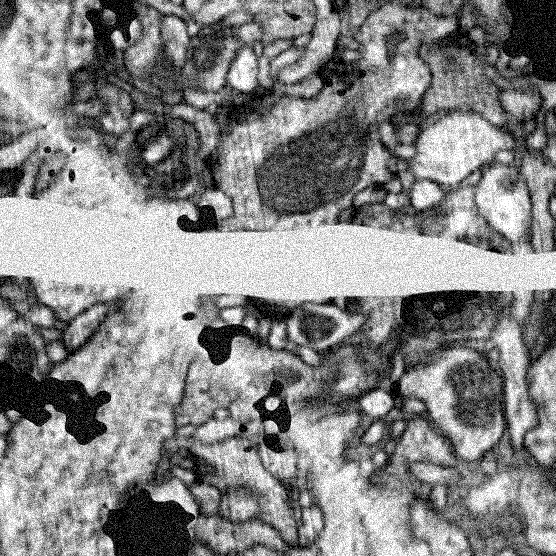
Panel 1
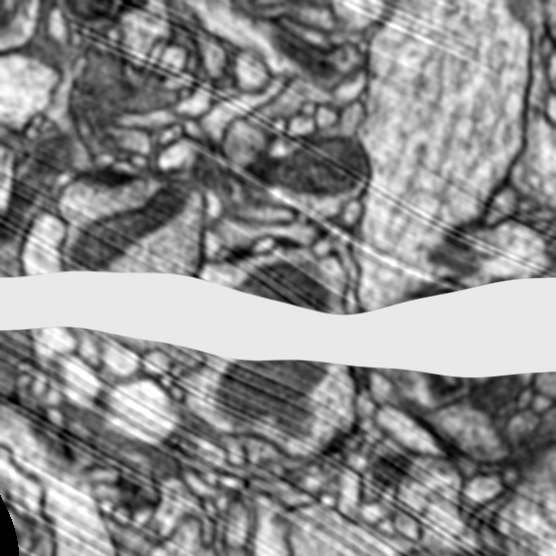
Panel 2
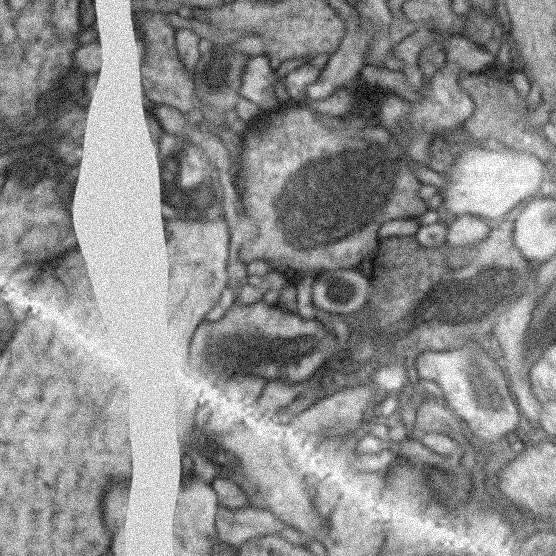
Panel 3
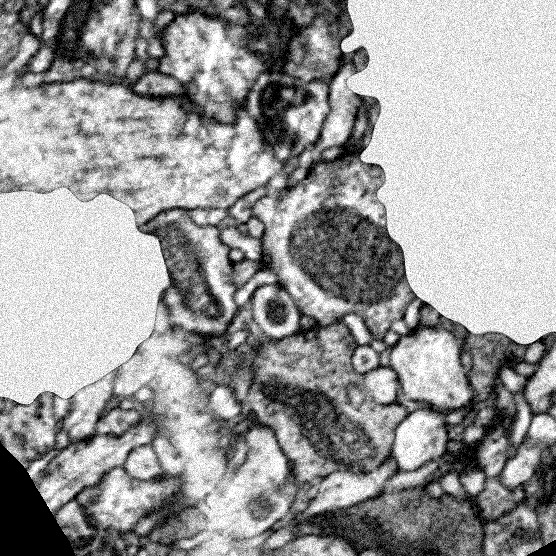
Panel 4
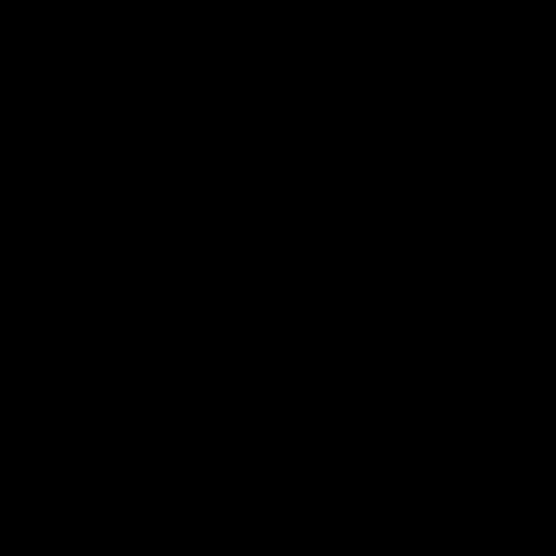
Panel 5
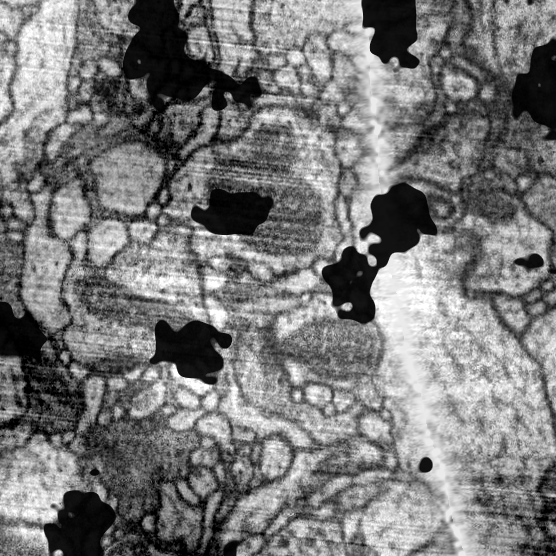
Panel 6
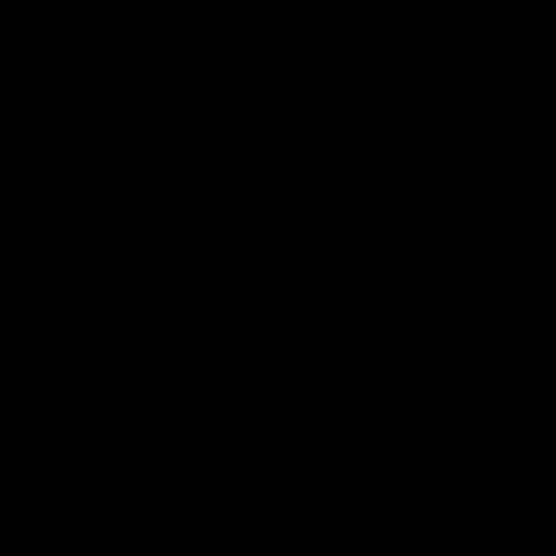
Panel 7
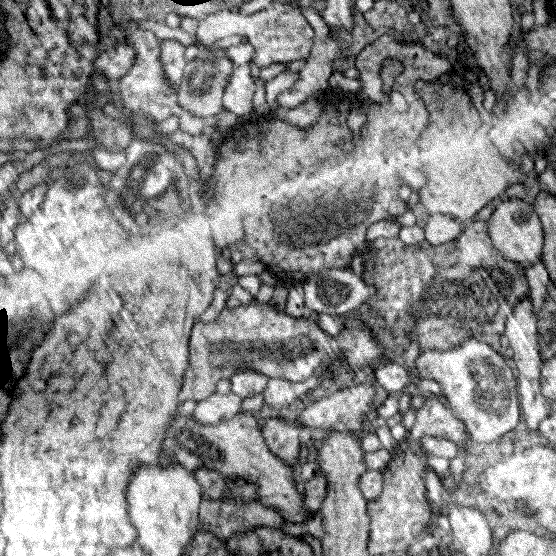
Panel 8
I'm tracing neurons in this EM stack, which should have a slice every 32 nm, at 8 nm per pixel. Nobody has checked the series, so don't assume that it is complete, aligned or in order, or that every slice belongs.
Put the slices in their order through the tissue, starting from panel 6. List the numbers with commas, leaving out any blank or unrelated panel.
6, 2, 4, 3, 8, 1

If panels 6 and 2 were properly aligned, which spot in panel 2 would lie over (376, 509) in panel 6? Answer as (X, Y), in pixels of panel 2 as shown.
(343, 4)

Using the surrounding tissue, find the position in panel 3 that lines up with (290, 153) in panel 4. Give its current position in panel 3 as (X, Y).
(217, 202)

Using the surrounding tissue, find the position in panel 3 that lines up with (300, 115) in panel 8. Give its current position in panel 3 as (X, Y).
(328, 106)

